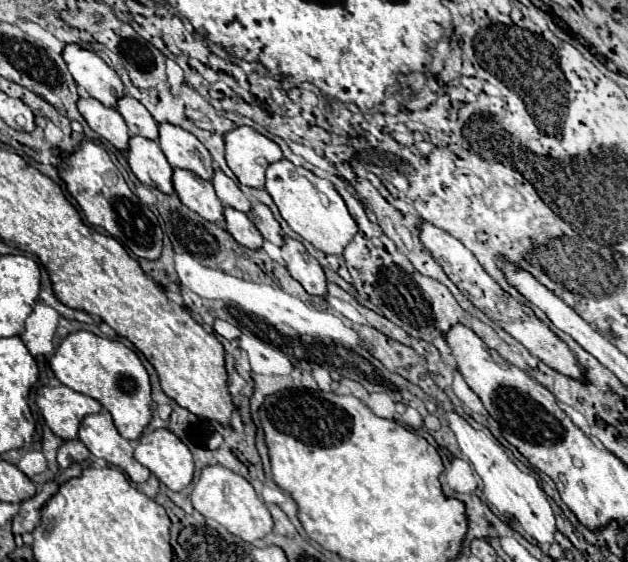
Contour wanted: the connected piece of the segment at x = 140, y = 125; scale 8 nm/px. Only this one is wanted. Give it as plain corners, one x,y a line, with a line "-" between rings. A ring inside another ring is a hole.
129,95
119,97
115,109
125,119
131,135
143,135
143,137
153,139
153,141
159,137
155,119
151,119
151,115
147,115
147,109
135,97
129,97

